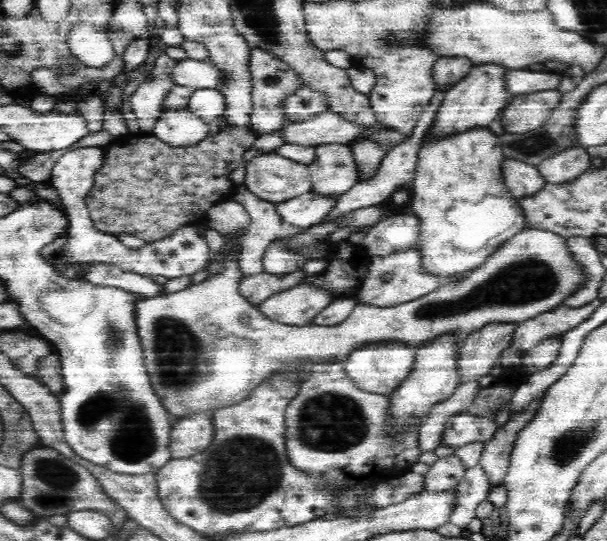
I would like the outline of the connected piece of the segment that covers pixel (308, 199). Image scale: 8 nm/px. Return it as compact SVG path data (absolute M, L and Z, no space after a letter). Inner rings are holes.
M306 192L293 199L274 204L282 220L296 226L304 227L318 224L339 204L342 194L325 194Z

